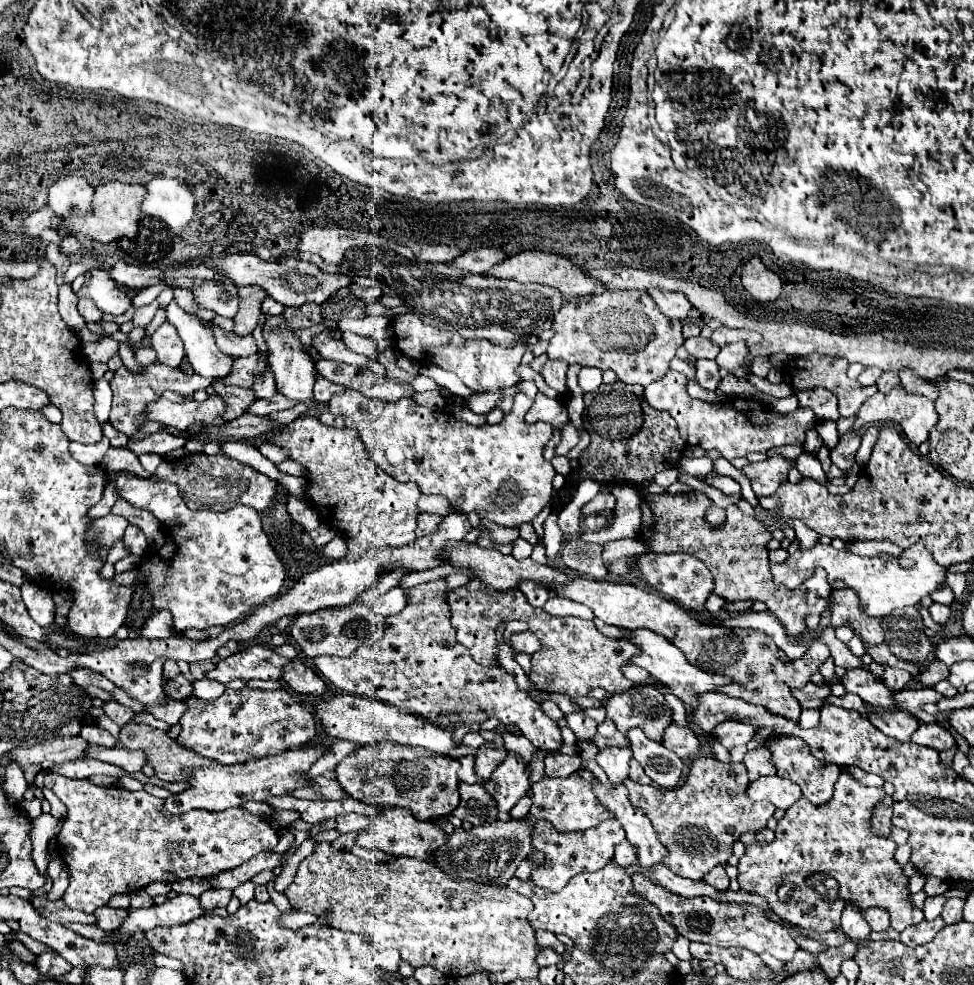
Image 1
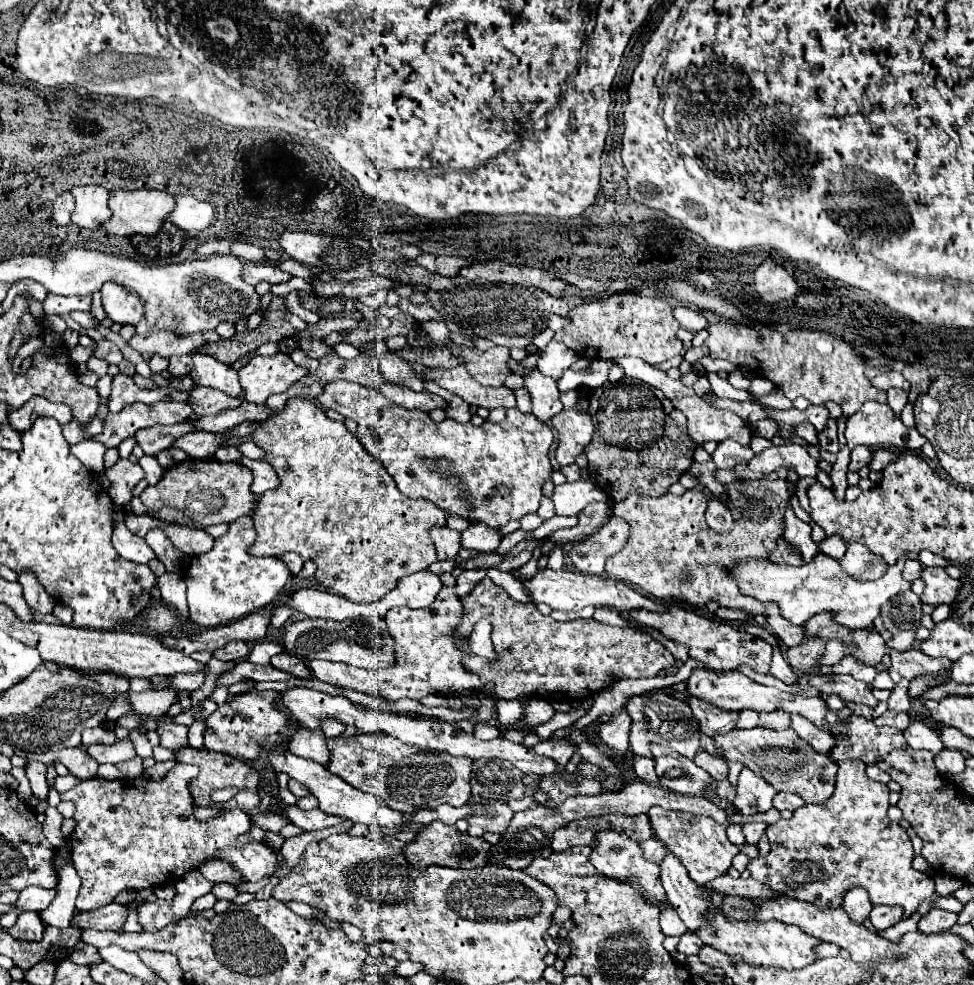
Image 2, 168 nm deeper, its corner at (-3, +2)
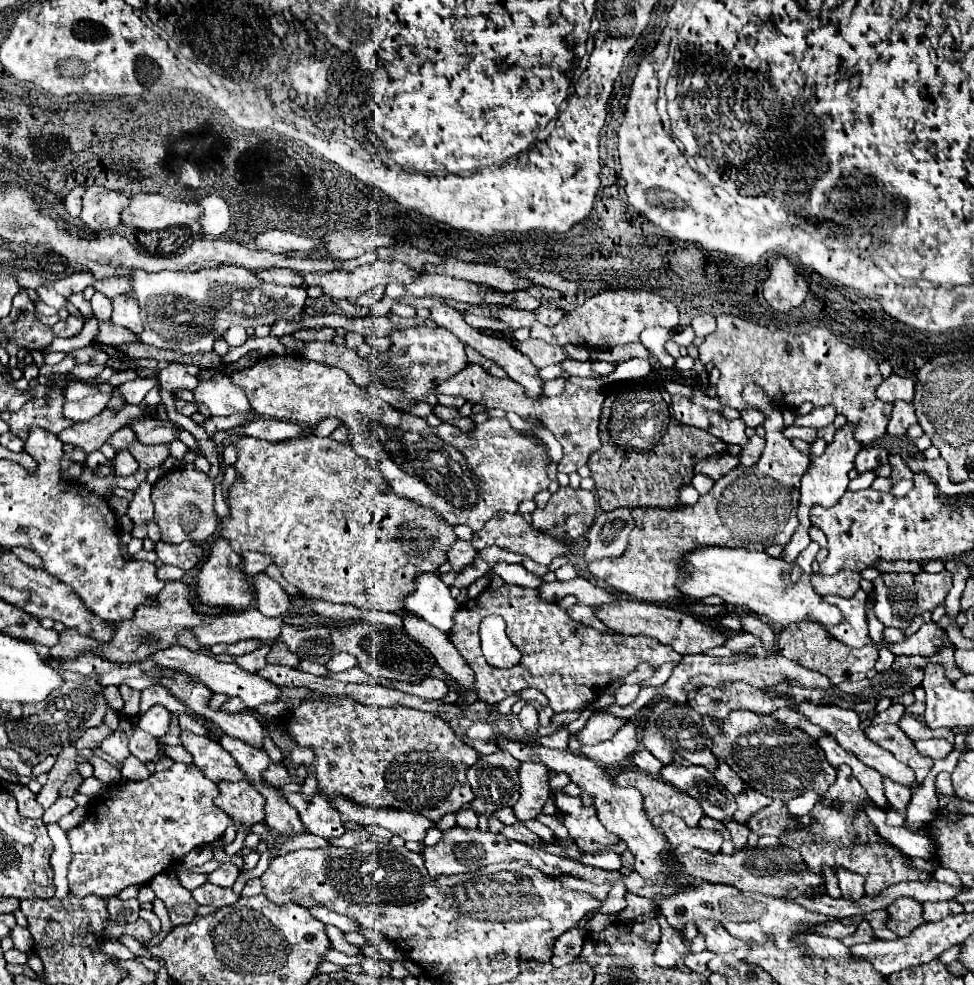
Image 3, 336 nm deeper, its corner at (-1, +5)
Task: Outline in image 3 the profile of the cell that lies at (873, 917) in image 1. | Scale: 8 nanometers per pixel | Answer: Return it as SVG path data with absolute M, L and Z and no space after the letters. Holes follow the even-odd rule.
M898 898L886 908L886 912L888 912L886 928L896 932L898 936L910 934L910 930L914 930L918 924L924 922L922 904L916 902L914 898Z

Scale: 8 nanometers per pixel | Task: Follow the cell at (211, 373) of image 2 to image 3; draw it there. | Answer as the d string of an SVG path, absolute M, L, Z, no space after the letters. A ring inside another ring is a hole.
M214 374L210 380L198 380L194 398L204 404L212 416L230 416L234 412L250 410L244 390L232 384L226 374Z

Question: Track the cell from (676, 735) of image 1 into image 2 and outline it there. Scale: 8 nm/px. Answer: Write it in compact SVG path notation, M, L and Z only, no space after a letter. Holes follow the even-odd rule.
M698 751L696 757L694 757L694 763L696 763L698 767L702 767L704 771L708 771L714 779L726 779L726 777L728 777L728 763L722 761L722 759L712 757L712 755L706 753L706 751Z

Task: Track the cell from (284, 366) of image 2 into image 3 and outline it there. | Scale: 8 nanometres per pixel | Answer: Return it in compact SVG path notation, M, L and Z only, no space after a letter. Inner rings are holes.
M294 354L268 356L246 370L232 372L232 380L234 384L244 388L252 410L260 416L304 422L308 426L318 424L326 416L340 418L350 428L348 440L354 452L364 458L368 466L378 468L398 496L442 512L444 520L452 526L470 526L472 516L474 522L486 524L496 512L502 510L514 514L520 502L532 500L536 492L546 490L550 484L550 478L546 474L546 468L550 464L550 452L546 442L534 432L514 430L506 418L488 418L484 424L476 424L470 432L464 432L448 422L442 422L438 428L432 428L426 424L424 418L396 410L380 398L372 396L366 388L356 386L344 370L320 362L310 362L304 356Z

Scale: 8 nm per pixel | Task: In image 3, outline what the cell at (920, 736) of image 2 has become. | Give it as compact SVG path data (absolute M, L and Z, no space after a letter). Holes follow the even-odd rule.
M932 738L932 740L916 740L914 742L916 750L922 754L922 756L928 756L928 758L946 758L950 752L952 752L952 744L944 738Z

